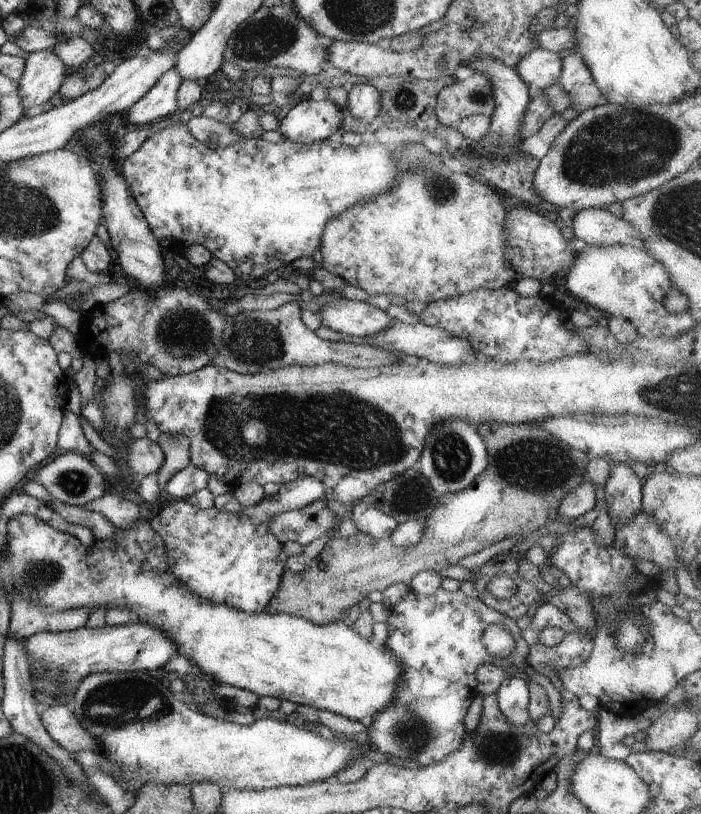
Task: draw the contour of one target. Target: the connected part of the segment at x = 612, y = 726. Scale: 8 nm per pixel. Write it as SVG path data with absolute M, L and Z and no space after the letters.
M600 708L598 710L598 747L600 754L617 761L625 761L626 757L635 751L634 747L622 744L622 739L628 734L635 734L638 730L645 730L653 720L646 718L643 713L634 716L620 716Z

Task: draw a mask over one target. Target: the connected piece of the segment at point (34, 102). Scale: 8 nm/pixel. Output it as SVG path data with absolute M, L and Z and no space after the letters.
M52 49L30 53L22 76L17 80L19 97L25 110L48 102L55 92L59 92L69 72Z

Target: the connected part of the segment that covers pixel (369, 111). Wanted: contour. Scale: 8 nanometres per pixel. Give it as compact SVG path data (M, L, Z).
M370 82L355 84L347 94L347 109L355 118L371 124L380 112L380 92Z

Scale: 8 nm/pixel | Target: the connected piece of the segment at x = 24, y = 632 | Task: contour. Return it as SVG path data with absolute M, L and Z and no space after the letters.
M14 595L11 604L9 634L22 641L38 633L57 633L82 628L88 620L89 609L68 609L62 612L46 612L41 605Z

